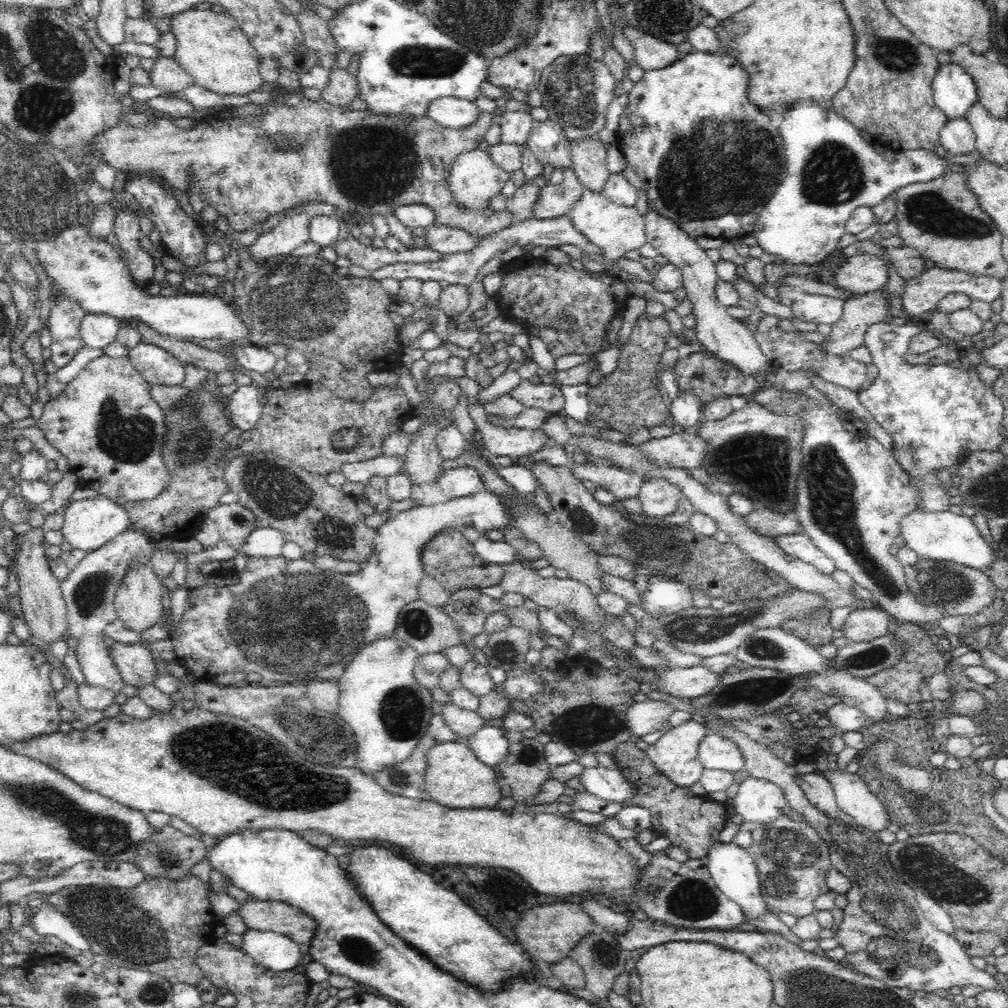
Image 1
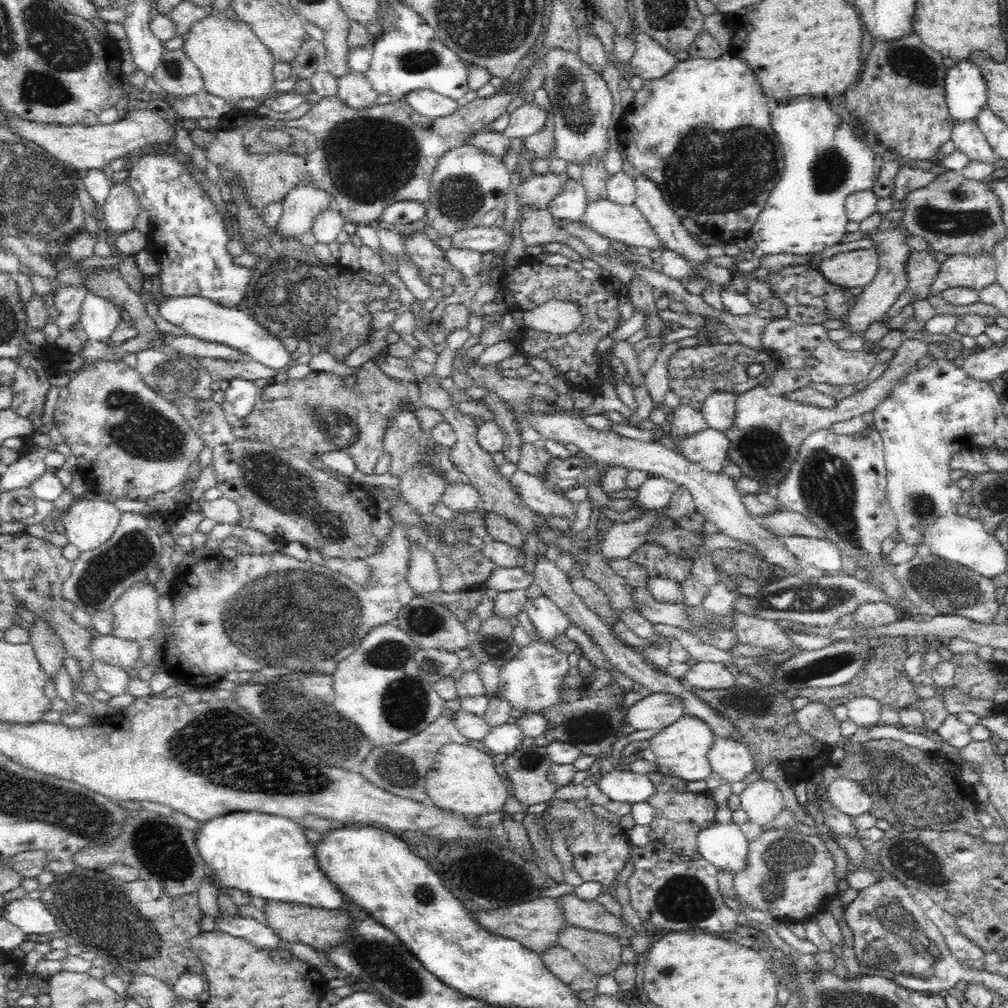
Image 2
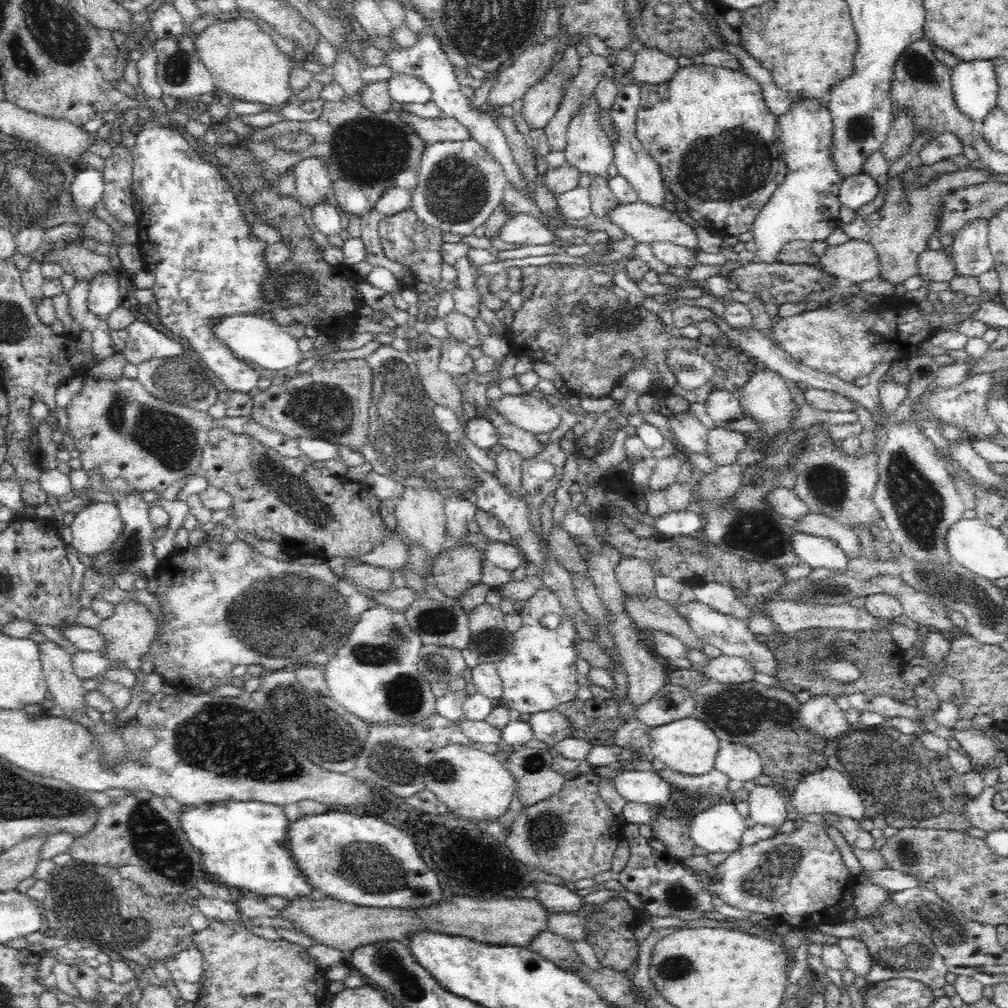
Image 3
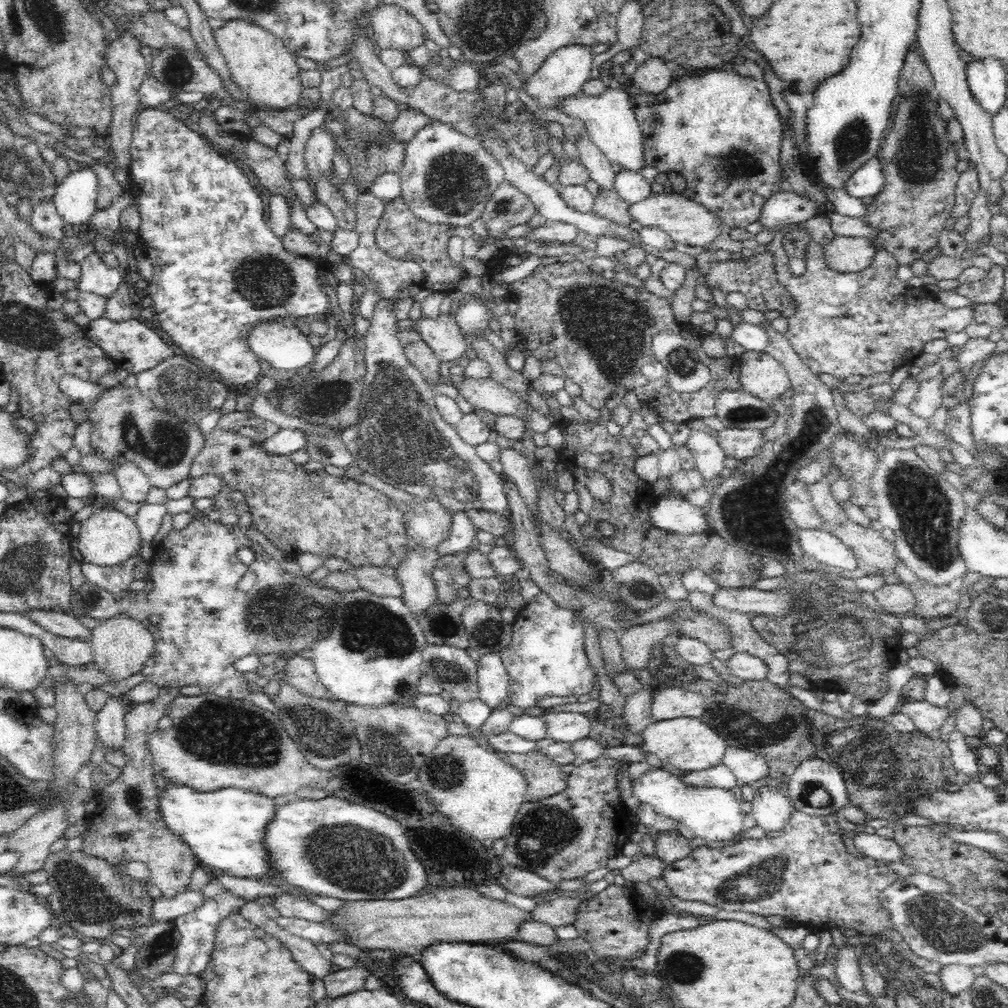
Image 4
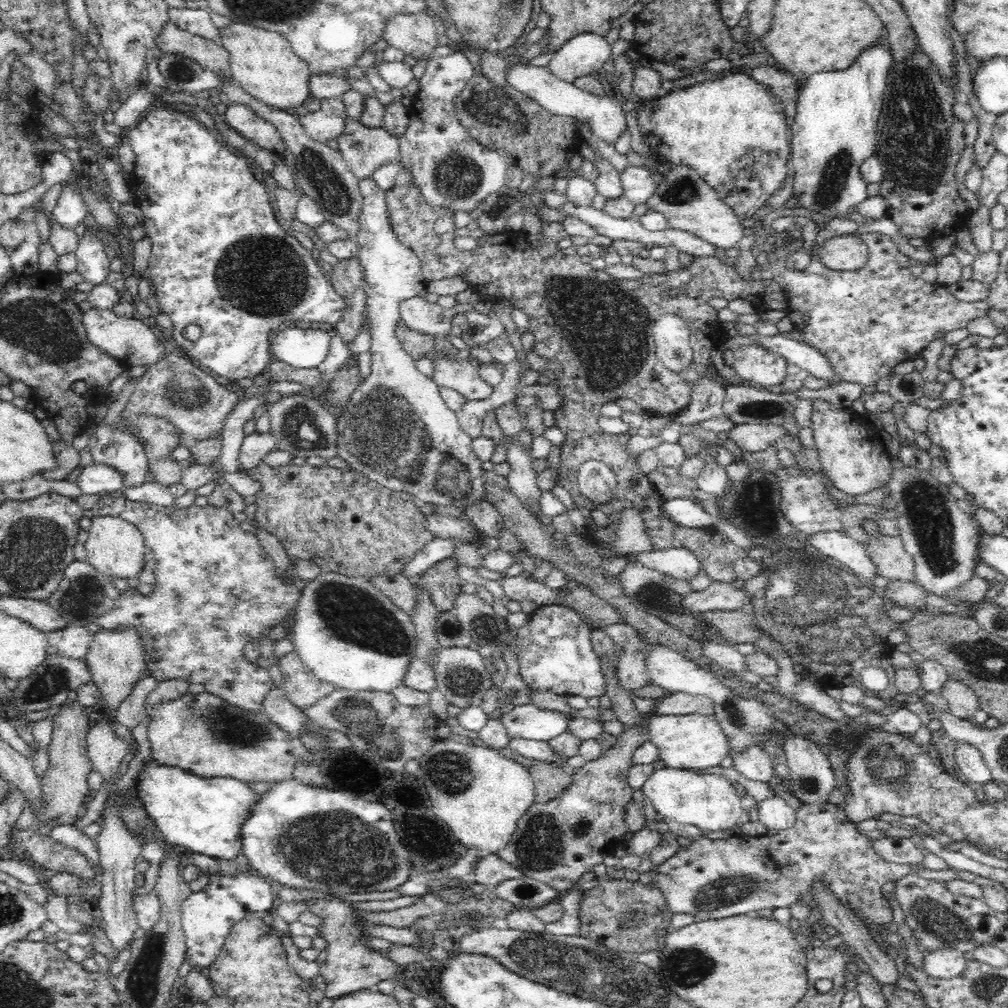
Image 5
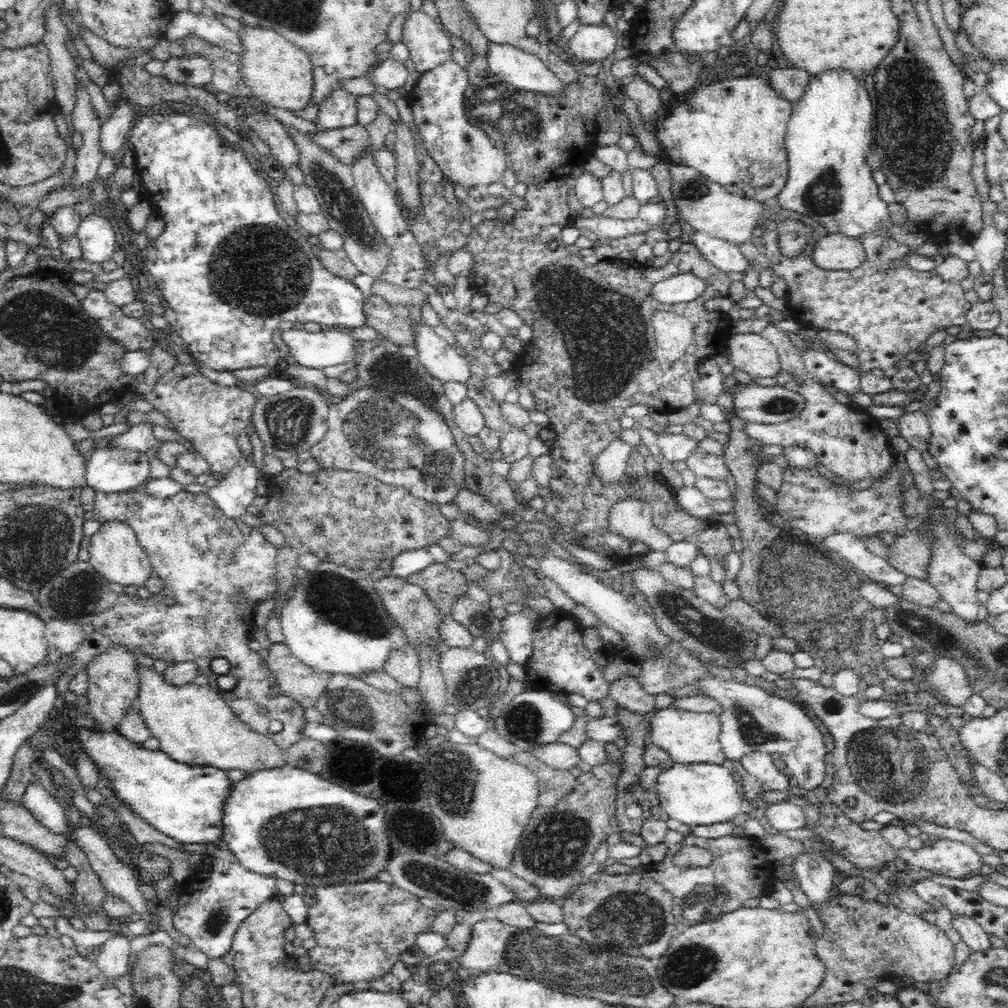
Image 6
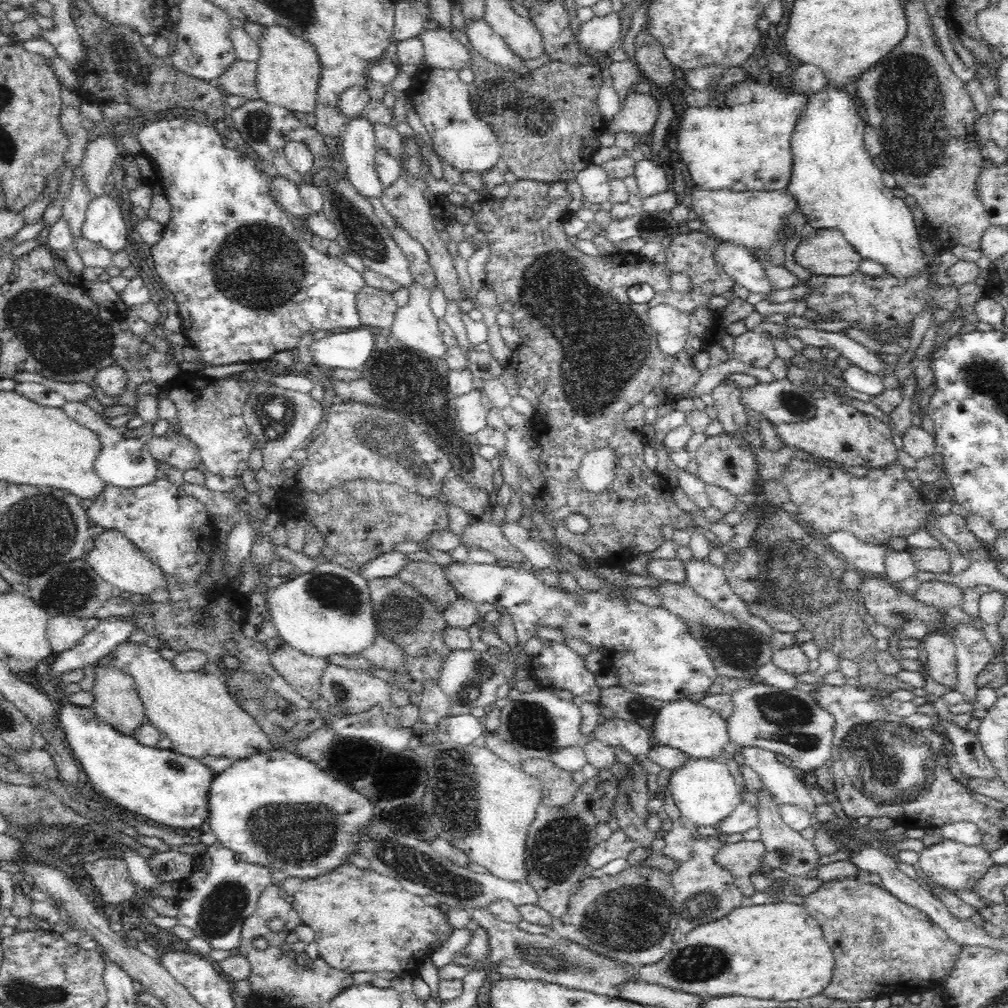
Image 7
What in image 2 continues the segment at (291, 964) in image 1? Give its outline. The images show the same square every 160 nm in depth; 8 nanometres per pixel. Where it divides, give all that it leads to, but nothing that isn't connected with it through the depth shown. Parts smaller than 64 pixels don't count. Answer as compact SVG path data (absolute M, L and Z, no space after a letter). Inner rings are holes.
M240 912L236 916L220 914L213 924L216 924L216 930L248 939L260 950L271 951L280 948L280 938L270 927L258 922L256 918L245 918Z

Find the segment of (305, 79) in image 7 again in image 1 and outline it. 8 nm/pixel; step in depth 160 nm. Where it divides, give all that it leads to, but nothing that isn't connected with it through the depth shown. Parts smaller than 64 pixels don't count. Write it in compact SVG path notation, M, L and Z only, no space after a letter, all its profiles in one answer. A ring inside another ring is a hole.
M192 9L173 16L171 31L177 40L174 59L192 76L194 84L218 94L244 96L264 84L258 70L258 51L232 16Z

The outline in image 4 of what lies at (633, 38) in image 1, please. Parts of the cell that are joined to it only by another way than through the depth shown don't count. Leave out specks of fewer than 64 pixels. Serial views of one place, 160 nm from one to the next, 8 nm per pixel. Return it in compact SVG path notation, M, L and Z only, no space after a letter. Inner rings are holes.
M652 57L638 66L633 84L642 92L659 93L668 88L673 80L674 66L661 57Z

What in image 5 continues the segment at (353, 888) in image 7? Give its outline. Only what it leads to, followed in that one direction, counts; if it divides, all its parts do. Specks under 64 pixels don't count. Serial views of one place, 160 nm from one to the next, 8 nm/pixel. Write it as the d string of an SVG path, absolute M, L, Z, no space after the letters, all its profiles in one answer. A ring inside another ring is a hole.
M310 898L306 901L308 911L316 914L322 922L317 926L319 936L326 940L326 948L318 953L316 962L319 965L320 974L326 980L325 998L330 1004L334 999L341 996L355 993L364 989L369 989L378 985L384 980L392 979L400 970L394 961L383 956L380 951L368 947L368 943L362 940L368 940L370 936L364 935L360 931L360 926L369 925L362 921L362 910L354 910L352 902L341 900L341 898L324 898L316 900Z

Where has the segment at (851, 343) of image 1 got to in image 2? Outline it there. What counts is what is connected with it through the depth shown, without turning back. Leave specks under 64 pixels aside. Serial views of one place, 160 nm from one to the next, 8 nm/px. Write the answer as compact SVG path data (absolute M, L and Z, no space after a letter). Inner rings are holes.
M901 221L897 222L895 229L876 229L872 231L868 236L864 235L862 231L856 231L851 233L846 233L842 236L840 240L841 243L846 243L854 240L860 240L861 238L870 238L878 244L875 251L878 255L879 260L879 271L875 274L874 280L865 286L862 293L858 295L858 300L856 304L852 304L852 308L844 314L842 321L846 322L846 330L851 330L852 336L858 336L857 333L862 334L867 330L868 326L872 322L877 323L883 320L886 315L887 310L896 302L896 299L902 292L908 287L906 278L906 262L908 262L908 256L910 256L911 249L906 243L906 238L908 234L904 231Z

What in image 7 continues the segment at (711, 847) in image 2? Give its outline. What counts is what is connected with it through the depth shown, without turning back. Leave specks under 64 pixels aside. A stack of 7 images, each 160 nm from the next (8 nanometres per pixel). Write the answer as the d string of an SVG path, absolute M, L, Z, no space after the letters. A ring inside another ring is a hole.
M689 758L676 768L671 774L668 783L668 792L672 795L672 802L676 803L677 810L684 818L699 826L716 828L726 816L730 816L739 804L743 803L736 778L732 776L726 764L712 759Z

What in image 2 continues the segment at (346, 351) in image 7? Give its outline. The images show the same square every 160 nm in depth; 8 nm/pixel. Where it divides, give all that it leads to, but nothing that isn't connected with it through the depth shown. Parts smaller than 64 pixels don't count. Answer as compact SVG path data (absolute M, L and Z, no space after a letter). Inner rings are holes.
M201 296L166 298L165 301L158 302L158 307L160 307L160 316L164 320L180 326L186 330L186 334L190 334L194 338L202 338L203 341L238 349L238 351L248 354L250 359L277 372L287 370L293 363L291 354L286 350L282 341L260 326L256 320L252 320L239 307L216 304L215 301Z

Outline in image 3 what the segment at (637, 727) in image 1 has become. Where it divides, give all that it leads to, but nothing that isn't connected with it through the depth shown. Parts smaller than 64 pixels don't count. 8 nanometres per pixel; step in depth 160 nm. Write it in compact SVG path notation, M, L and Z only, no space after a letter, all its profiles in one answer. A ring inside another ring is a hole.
M667 682L650 700L636 708L635 715L648 729L691 717L695 708L696 700L688 689Z

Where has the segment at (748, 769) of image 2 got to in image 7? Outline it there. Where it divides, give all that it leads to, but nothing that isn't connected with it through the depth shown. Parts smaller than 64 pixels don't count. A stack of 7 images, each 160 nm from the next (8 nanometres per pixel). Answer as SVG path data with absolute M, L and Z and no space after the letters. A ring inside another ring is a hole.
M746 747L742 754L745 763L758 773L763 785L768 787L768 791L772 792L780 805L798 806L814 818L818 804L798 771L778 761L776 753L764 748Z

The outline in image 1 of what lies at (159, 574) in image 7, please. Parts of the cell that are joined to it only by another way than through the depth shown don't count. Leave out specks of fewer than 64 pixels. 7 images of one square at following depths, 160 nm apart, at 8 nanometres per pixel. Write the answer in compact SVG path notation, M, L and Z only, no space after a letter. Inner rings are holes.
M103 495L89 500L74 500L64 512L64 522L61 531L63 540L73 549L89 553L98 550L112 539L128 529L129 516L123 506Z

